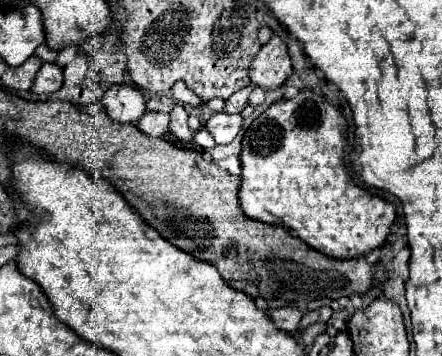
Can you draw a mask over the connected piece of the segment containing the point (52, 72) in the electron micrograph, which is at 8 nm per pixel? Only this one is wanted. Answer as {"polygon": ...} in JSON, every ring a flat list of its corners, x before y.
{"polygon":[[43,64,37,72,35,84,31,92,35,94,51,94,63,86,63,70,57,64]]}

